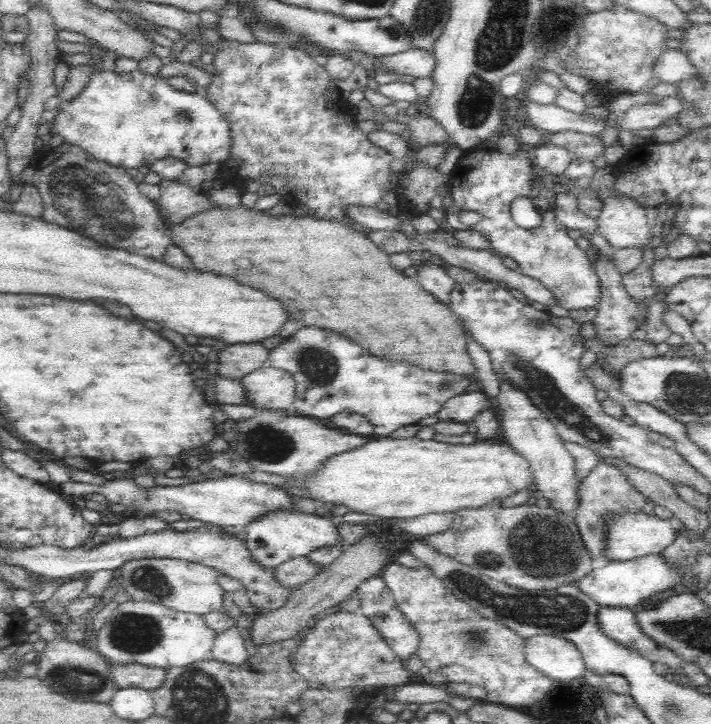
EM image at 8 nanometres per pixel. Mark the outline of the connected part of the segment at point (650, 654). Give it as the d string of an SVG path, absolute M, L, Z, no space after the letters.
M599 606L596 621L600 631L616 641L619 645L624 645L628 651L638 653L641 657L651 660L653 665L660 663L670 667L675 673L680 670L683 662L672 650L654 642L648 638L638 627L635 613L630 607L604 607Z

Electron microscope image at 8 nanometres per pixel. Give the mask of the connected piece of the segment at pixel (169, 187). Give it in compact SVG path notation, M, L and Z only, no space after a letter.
M162 179L159 185L161 196L159 206L168 215L170 224L182 224L191 216L213 208L220 208L219 204L210 202L206 194L194 194L192 188L188 188L180 181L169 181Z

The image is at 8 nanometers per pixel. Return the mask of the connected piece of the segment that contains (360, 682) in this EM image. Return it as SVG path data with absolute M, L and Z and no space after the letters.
M338 612L320 619L313 629L303 638L301 645L293 652L291 658L294 663L294 669L300 677L308 683L320 683L324 689L342 690L350 686L359 686L360 688L385 689L391 686L407 685L413 674L407 670L406 661L400 658L385 642L374 625L368 621L366 615L358 612L348 614L348 612Z

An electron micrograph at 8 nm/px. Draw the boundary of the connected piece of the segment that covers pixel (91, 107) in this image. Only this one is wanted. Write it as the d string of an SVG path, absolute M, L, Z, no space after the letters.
M134 70L132 72L125 72L125 74L118 74L115 71L100 71L90 76L90 81L86 84L86 87L80 94L74 99L64 102L61 106L58 106L58 114L54 118L54 122L50 124L50 135L53 138L53 142L64 142L85 150L92 158L109 164L110 166L127 168L140 168L140 166L151 167L156 161L164 158L173 158L184 161L188 166L202 166L202 164L208 164L209 162L221 163L228 158L230 154L230 135L227 121L223 118L223 114L217 110L207 98L203 98L195 93L180 92L168 85L166 79L158 77L157 75L146 74L146 72L140 72L140 70Z

